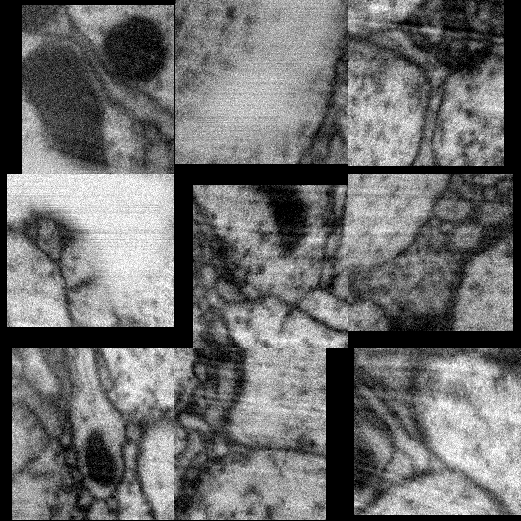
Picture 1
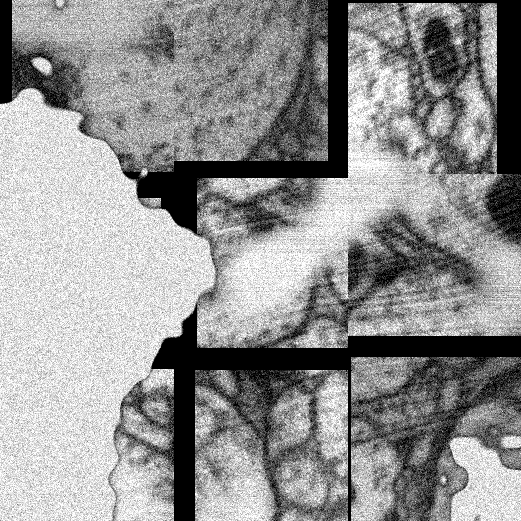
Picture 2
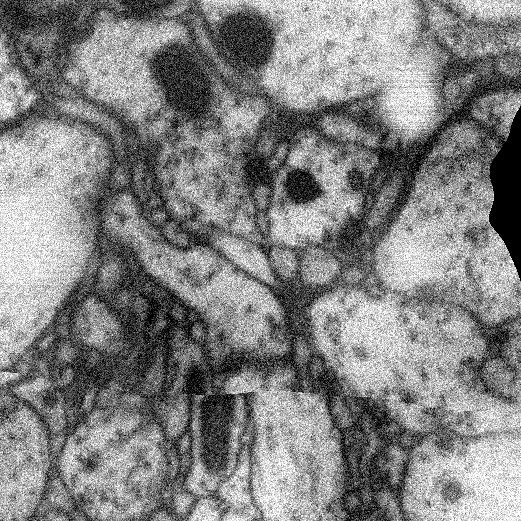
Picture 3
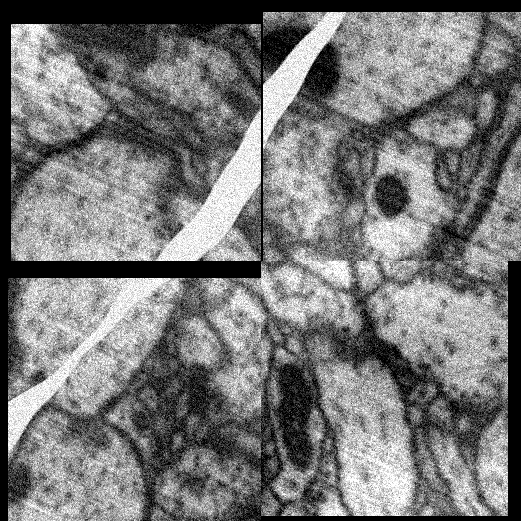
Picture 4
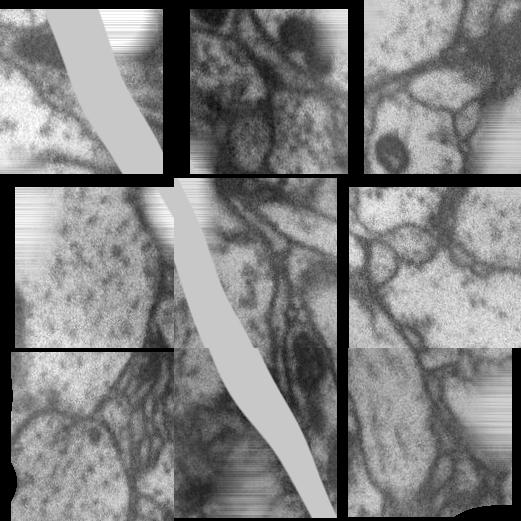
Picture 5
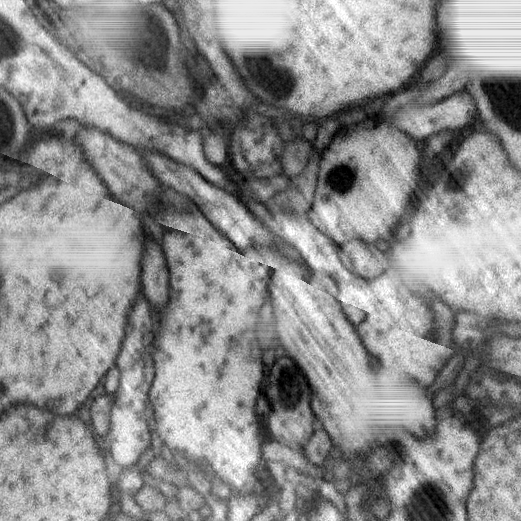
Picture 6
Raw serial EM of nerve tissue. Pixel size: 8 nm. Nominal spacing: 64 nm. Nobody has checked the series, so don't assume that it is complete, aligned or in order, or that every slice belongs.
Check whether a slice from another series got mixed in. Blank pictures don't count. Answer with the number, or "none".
none

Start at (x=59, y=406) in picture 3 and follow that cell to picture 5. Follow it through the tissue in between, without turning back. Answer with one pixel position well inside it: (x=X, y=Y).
(x=117, y=411)

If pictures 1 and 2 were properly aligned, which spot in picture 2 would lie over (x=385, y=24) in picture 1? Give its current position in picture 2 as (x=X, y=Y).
(x=260, y=186)

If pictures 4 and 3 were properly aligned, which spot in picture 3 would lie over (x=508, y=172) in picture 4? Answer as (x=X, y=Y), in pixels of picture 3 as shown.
(x=424, y=174)

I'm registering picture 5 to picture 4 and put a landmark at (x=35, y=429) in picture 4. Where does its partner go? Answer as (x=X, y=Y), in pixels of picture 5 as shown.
(x=29, y=425)

